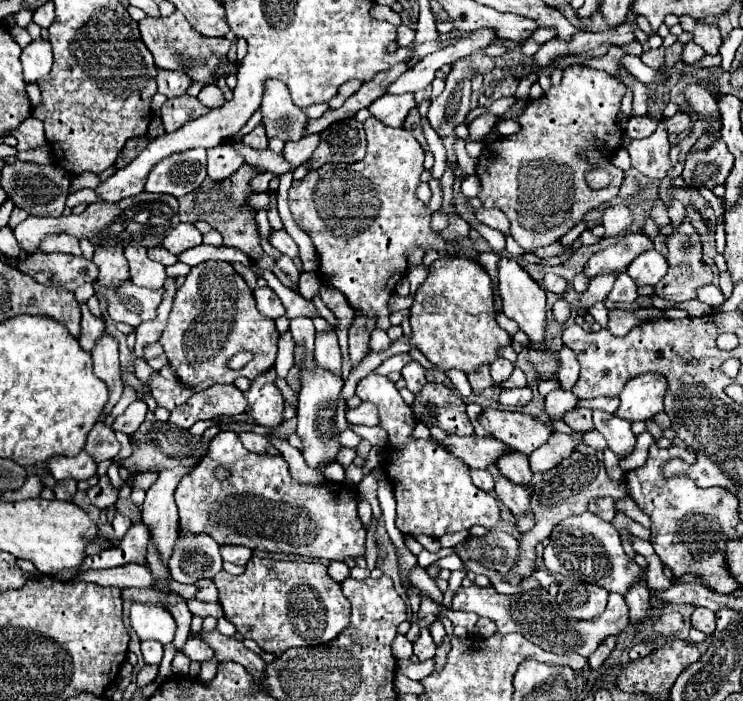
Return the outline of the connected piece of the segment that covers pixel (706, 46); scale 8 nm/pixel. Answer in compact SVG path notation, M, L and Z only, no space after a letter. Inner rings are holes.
M688 15L680 17L680 25L684 31L694 35L694 43L700 45L708 55L718 55L718 47L722 43L722 35L720 35L718 25L702 23L702 21L688 17Z

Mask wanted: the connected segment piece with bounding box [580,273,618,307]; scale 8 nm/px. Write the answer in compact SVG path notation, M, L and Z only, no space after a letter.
M606 273L606 275L600 275L600 277L592 277L588 291L582 293L582 297L580 297L580 305L590 307L596 301L604 301L608 297L608 293L612 291L616 277L618 277L618 273Z

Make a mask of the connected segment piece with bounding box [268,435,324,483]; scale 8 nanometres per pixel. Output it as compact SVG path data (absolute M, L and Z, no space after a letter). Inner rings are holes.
M268 435L268 439L280 451L280 455L288 461L290 473L296 481L300 481L300 483L324 483L324 473L318 471L318 469L308 467L302 453L296 447L292 447L286 439L280 439L276 435Z

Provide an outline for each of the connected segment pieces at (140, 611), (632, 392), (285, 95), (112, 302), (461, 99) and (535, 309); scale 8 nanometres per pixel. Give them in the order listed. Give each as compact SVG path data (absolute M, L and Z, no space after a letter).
M134 603L130 611L130 621L136 635L144 639L156 639L162 645L172 643L176 621L168 609L162 605L148 605L148 603Z
M644 373L630 379L620 393L620 407L614 413L630 423L652 419L662 411L664 393L668 389L666 377L660 373Z
M266 81L262 97L262 125L268 137L280 137L282 141L300 141L304 137L304 125L308 119L310 117L292 103L290 91L282 81Z
M132 281L120 287L100 287L108 299L108 313L114 321L138 327L144 321L156 319L156 309L162 301L162 291L136 287Z
M482 49L472 55L458 59L446 77L446 87L430 105L428 121L432 129L444 139L452 137L454 129L464 123L470 111L470 81L480 69L494 67L494 57L486 55Z
M502 257L498 261L498 279L500 279L500 295L504 301L504 315L508 319L514 319L520 329L530 337L530 343L540 347L546 341L546 329L544 329L544 321L546 321L546 293L544 289L518 265L516 259L510 257Z

